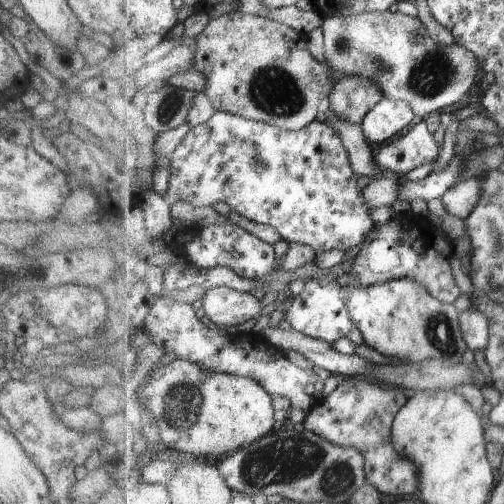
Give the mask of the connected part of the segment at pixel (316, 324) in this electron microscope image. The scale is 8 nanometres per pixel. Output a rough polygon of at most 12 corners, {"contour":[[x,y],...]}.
{"contour":[[337,276],[289,297],[293,329],[329,344],[356,327]]}

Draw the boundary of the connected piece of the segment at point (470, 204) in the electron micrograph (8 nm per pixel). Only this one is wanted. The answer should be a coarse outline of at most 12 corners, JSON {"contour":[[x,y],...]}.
{"contour":[[479,177],[459,181],[441,198],[445,210],[465,221],[482,195]]}

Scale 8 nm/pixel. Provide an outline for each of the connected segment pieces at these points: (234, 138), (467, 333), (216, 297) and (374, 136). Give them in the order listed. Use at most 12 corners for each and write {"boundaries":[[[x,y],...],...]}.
{"boundaries":[[[225,111],[175,149],[170,204],[288,244],[376,228],[338,130]],[[473,306],[460,314],[468,348],[484,352],[490,341],[490,319]],[[222,286],[205,292],[211,325],[231,331],[260,316],[253,294]],[[383,97],[361,125],[375,147],[413,120],[408,102]]]}

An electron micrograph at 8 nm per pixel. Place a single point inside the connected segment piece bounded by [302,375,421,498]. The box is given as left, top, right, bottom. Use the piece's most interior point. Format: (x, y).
(360, 413)

